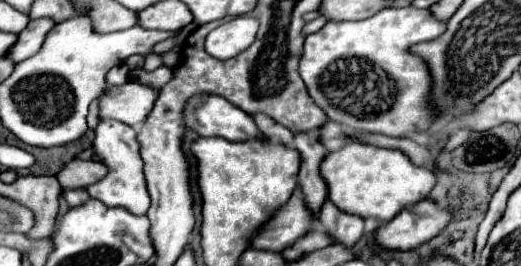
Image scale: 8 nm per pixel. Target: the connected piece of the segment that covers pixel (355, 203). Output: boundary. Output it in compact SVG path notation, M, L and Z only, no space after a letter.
M350 141L342 149L328 153L320 163L320 175L328 187L328 199L340 211L380 221L390 221L406 205L424 201L436 185L434 171L412 165L402 151L374 147L360 141Z

